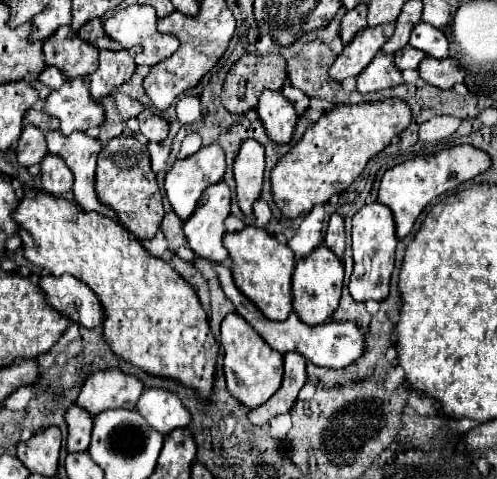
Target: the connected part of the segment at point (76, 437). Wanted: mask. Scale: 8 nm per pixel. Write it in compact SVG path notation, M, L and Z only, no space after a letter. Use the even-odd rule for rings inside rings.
M71 405L71 409L65 413L69 437L67 437L67 451L69 453L79 453L87 451L89 441L91 441L91 427L93 427L93 417L85 413L85 409L79 409L77 405Z

